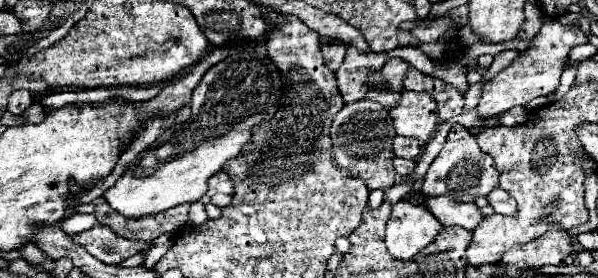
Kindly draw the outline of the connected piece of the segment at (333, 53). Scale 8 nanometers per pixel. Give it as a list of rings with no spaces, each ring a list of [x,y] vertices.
[[[322,44],[324,64],[326,64],[330,70],[334,70],[334,72],[340,68],[342,58],[344,58],[344,52],[346,52],[346,46],[344,46],[344,44]]]

